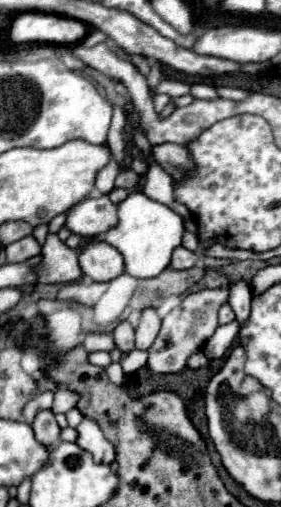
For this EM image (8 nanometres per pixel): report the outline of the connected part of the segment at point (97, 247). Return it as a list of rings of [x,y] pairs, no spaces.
[[[85,240],[79,250],[79,266],[95,282],[109,282],[125,272],[123,256],[107,242]]]

